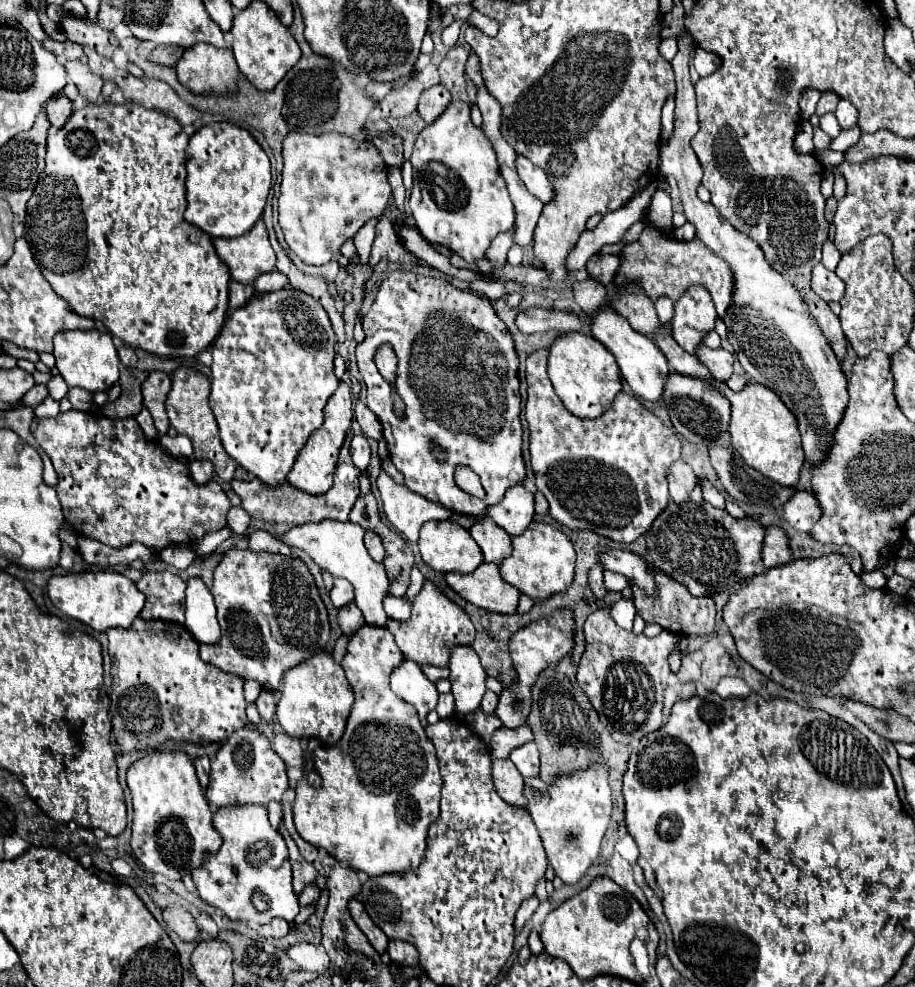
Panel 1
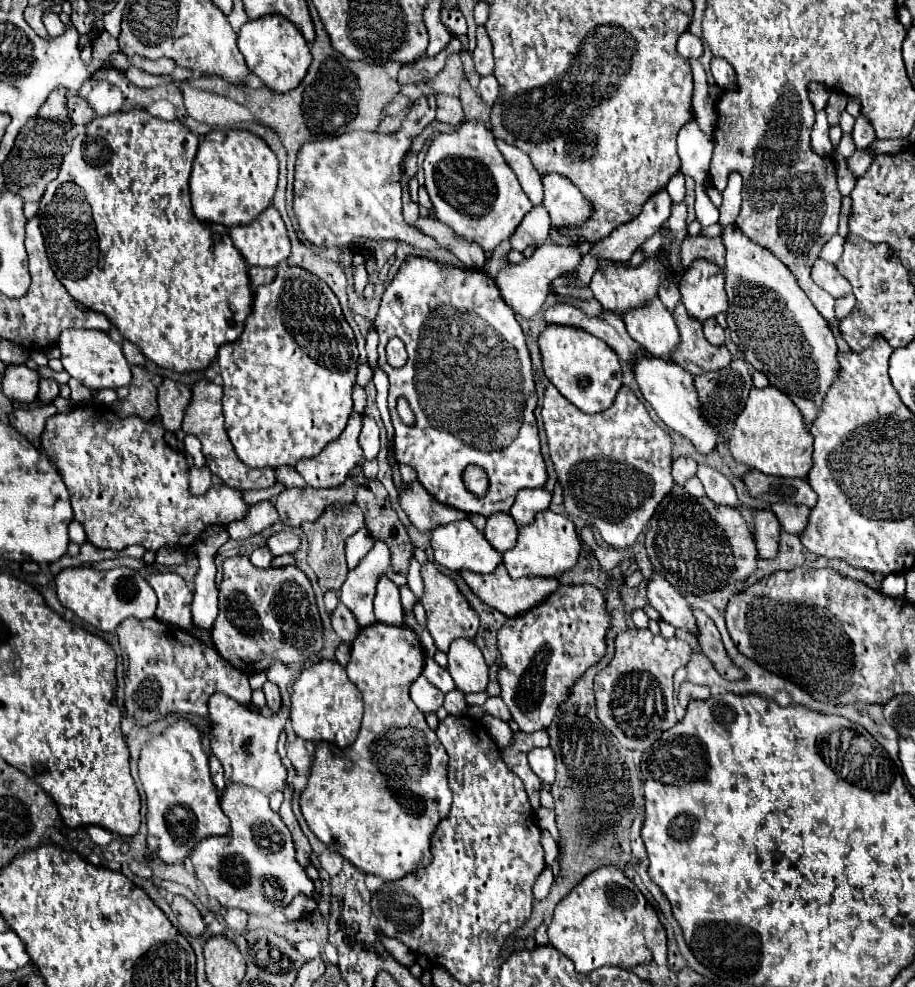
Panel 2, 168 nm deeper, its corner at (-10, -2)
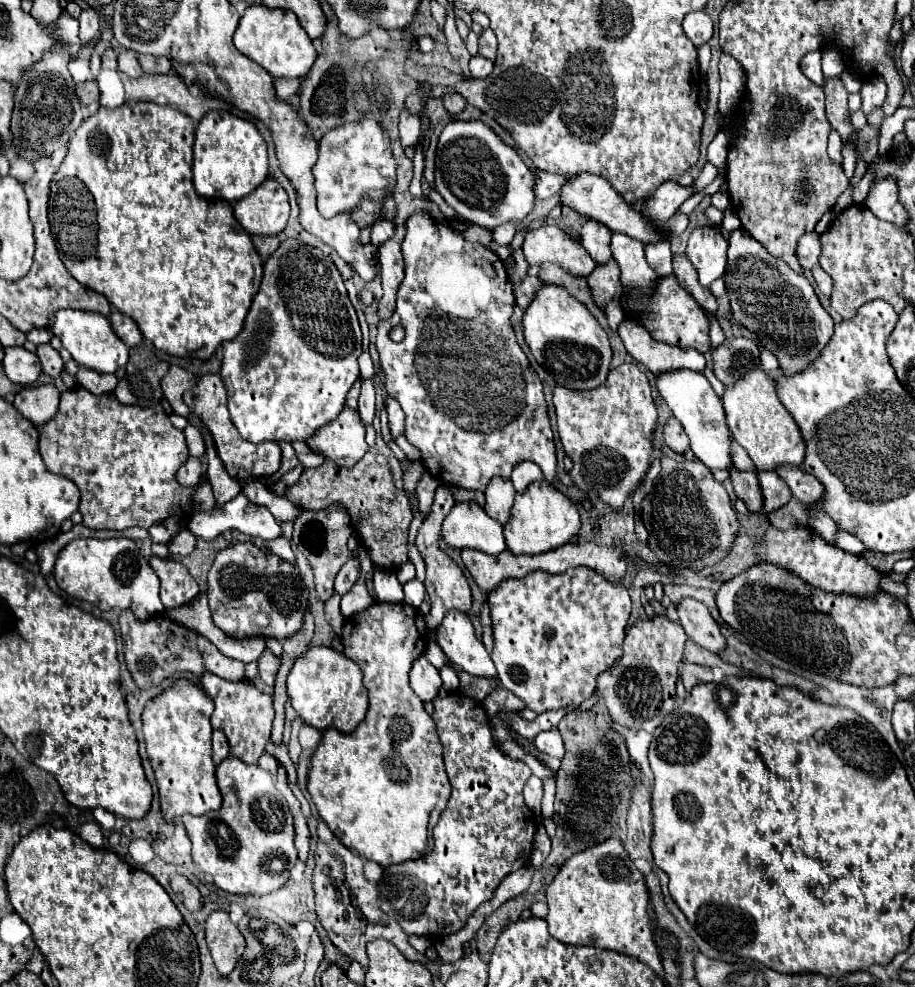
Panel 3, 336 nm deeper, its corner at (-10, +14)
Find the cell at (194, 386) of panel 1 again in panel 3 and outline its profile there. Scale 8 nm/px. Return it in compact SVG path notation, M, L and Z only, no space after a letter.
M220 374L200 376L198 384L184 394L184 402L190 408L190 412L196 414L206 424L206 428L210 430L210 434L214 438L214 444L216 444L216 452L218 452L220 460L224 462L224 466L226 466L226 470L230 472L232 478L242 482L242 480L250 480L250 478L270 476L280 468L280 446L278 444L266 442L266 444L254 446L254 444L246 442L238 434L238 430L234 428L234 424L230 420L230 414L228 414L228 408L226 408L226 388L222 384Z

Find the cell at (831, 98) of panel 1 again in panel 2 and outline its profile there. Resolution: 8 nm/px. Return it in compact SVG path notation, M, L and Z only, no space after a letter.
M833 91L828 100L828 108L826 108L826 114L828 114L828 124L830 126L836 126L840 122L840 112L845 110L847 105L848 96L844 93Z

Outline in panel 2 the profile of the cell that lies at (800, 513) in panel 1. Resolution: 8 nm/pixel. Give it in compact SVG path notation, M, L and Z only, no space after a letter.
M772 504L770 508L776 514L776 518L780 520L782 530L786 530L790 534L800 534L806 528L810 508L798 506L798 504Z

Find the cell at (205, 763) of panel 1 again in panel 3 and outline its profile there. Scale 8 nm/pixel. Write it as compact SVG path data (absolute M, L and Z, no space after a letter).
M216 730L212 734L212 758L214 758L214 764L220 764L226 756L228 756L228 740L226 740L224 732Z

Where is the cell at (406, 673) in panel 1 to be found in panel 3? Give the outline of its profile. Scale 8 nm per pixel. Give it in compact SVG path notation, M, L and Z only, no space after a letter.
M420 656L410 670L410 686L412 690L424 700L434 700L438 696L438 690L442 688L442 678L438 670L424 658Z

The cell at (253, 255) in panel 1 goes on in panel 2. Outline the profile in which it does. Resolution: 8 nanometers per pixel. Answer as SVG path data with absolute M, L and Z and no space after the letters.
M274 206L266 208L252 224L230 228L230 236L250 266L274 268L290 254L288 230Z

